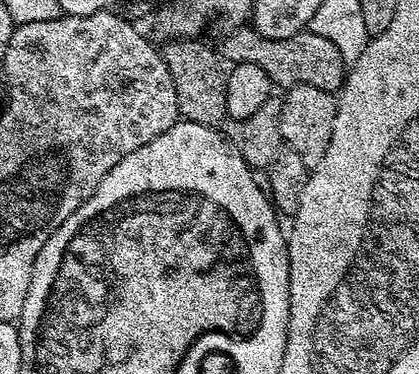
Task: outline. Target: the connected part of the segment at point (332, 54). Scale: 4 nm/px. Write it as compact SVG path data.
M240 27L231 28L234 30L223 39L222 49L220 45L221 56L227 62L230 60L230 63L234 65L256 63L256 67L262 68L264 75L268 75L268 79L275 86L307 85L308 87L320 87L320 91L328 91L332 94L337 94L338 90L342 88L342 82L345 81L348 72L348 63L340 55L340 51L336 51L335 45L328 39L324 39L324 35L303 31L292 35L292 39L264 39L264 35L260 35L260 31L256 31L253 27L236 28Z

